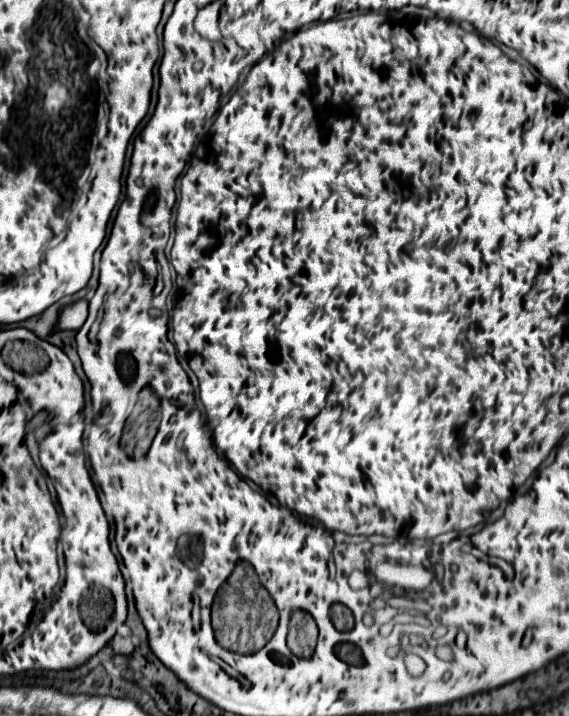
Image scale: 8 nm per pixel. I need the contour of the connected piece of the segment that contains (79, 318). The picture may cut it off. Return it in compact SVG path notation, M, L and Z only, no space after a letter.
M77 300L65 306L57 318L57 328L79 330L87 318L87 300Z

